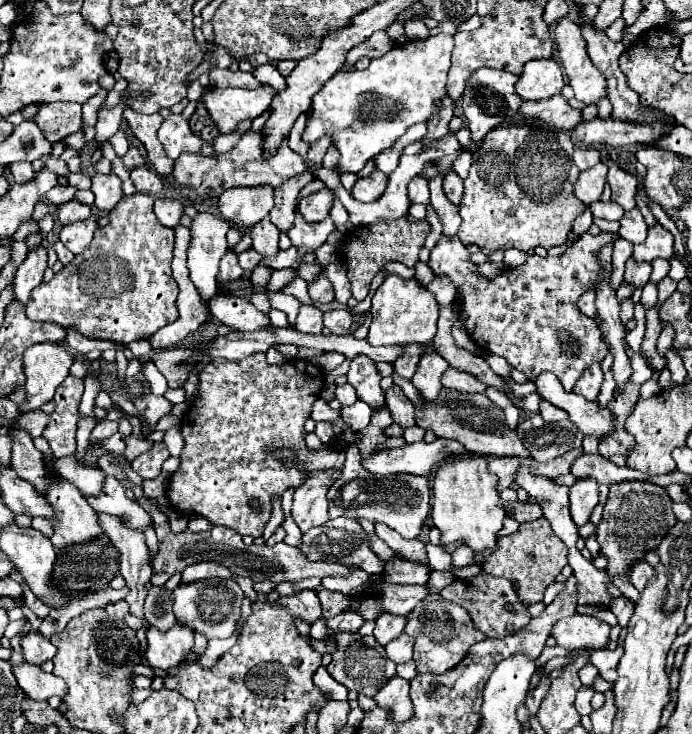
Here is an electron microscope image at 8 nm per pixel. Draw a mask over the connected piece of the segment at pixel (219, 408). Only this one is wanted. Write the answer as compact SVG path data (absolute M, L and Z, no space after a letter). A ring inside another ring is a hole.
M251 354L241 362L225 362L221 358L211 360L199 376L199 394L181 420L185 448L179 456L179 468L169 478L167 498L171 508L177 508L177 512L183 514L205 516L213 524L233 528L241 536L261 536L263 526L271 518L271 506L265 506L265 502L271 502L289 488L295 490L311 472L341 472L343 468L345 450L335 442L323 444L319 450L311 450L305 444L303 426L324 386L323 370L311 362L287 360L283 364L269 364L265 354ZM253 500L261 502L261 510L251 508Z

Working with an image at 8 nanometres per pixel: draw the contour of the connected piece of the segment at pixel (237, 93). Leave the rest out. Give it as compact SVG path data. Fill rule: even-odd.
M209 86L201 100L215 124L219 126L219 132L229 134L241 120L253 120L261 112L265 112L271 106L273 96L275 90L271 86L263 86L259 90Z

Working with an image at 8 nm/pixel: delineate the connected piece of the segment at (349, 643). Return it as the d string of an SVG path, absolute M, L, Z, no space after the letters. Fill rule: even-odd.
M359 632L357 634L337 634L337 650L333 650L333 660L327 666L329 674L341 682L347 690L357 690L359 694L365 696L375 696L377 690L381 690L389 678L395 676L395 664L387 658L385 648L369 636L363 638Z

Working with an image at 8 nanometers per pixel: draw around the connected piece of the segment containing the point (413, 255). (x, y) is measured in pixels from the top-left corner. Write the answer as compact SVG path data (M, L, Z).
M405 214L399 220L377 220L369 226L357 226L355 230L347 232L341 244L341 260L347 266L352 297L361 302L368 296L373 276L387 260L403 260L409 268L415 268L415 264L419 262L419 250L423 248L429 230L431 224L425 218L409 220L409 216Z

